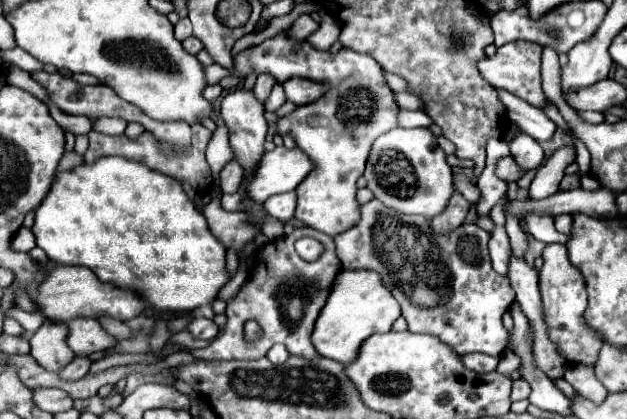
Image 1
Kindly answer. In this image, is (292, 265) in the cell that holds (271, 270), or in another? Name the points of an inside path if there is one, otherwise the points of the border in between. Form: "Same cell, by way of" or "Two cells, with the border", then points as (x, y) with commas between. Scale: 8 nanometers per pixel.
Same cell, by way of (282, 266)

